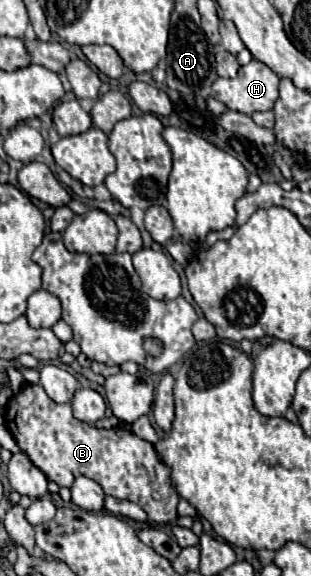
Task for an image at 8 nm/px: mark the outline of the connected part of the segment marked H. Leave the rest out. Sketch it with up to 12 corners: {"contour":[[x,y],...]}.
{"contour":[[259,61],[233,79],[215,79],[215,99],[231,111],[273,109],[279,77]]}

